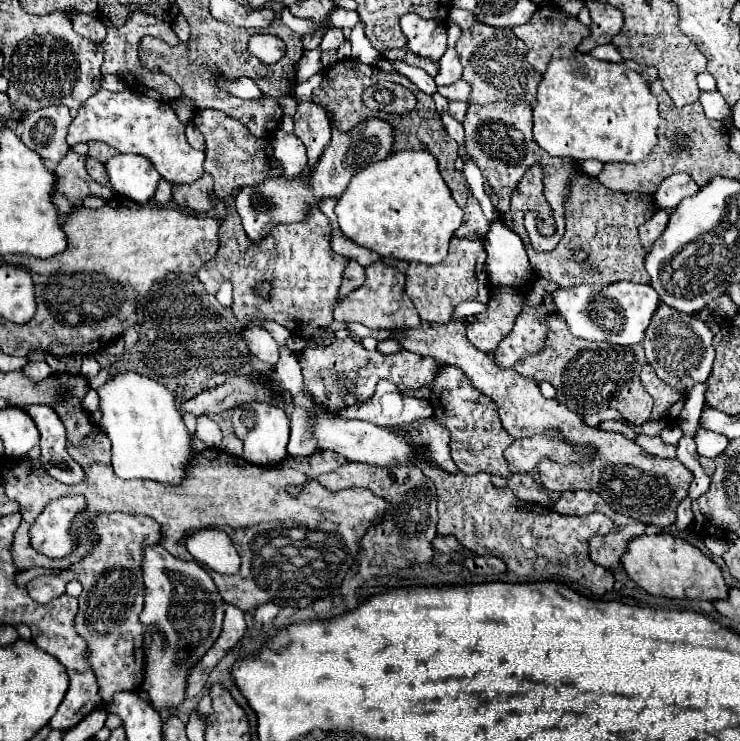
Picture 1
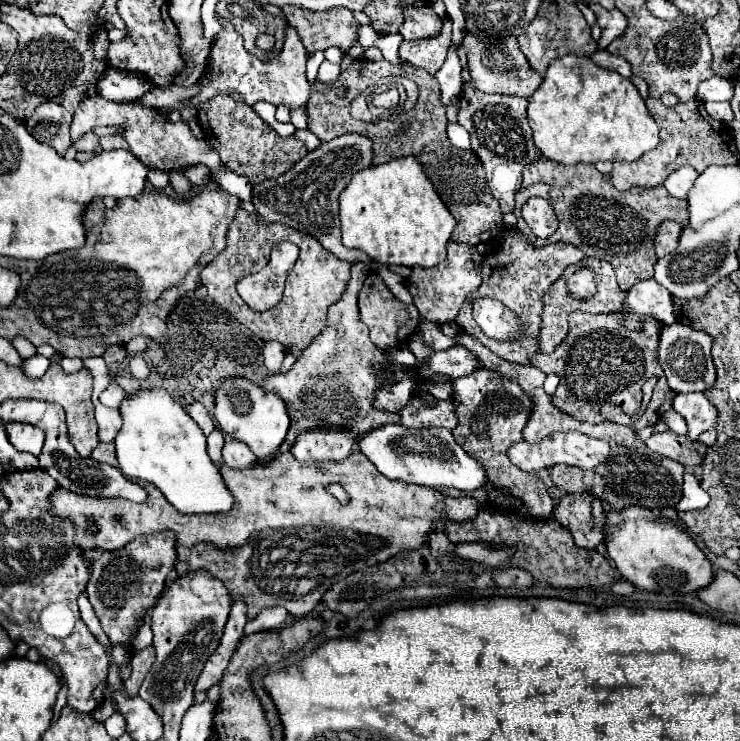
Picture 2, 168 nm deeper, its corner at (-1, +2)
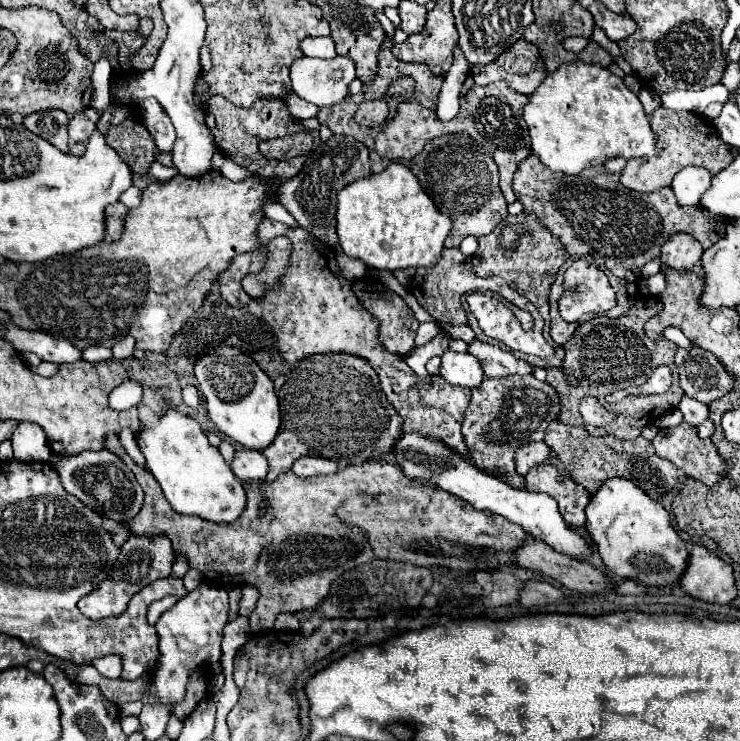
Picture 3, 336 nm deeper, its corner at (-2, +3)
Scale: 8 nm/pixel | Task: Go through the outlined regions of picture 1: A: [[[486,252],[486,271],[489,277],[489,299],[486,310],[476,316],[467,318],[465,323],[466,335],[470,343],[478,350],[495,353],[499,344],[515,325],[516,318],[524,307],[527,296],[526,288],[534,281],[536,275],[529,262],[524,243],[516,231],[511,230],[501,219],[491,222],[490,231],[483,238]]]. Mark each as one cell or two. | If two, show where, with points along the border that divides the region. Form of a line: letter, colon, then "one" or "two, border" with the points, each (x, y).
A: two, border (490, 287), (512, 285), (525, 288)

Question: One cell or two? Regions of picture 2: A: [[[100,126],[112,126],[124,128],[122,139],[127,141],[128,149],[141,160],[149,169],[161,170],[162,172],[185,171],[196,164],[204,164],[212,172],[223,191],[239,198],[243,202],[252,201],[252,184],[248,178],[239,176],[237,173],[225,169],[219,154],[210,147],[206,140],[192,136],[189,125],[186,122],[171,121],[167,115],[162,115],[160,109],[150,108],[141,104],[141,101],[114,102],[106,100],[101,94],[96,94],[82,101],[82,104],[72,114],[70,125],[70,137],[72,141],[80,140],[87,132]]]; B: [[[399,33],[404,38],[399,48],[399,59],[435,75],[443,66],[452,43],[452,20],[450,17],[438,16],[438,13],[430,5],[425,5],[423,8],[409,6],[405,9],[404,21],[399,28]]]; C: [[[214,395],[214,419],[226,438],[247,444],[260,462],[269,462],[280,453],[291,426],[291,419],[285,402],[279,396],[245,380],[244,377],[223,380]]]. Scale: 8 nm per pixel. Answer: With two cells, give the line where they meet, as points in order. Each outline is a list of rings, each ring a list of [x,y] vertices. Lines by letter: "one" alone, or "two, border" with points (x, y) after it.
A: one
B: two, border (443, 17), (441, 30), (438, 35), (424, 39), (404, 41)
C: one

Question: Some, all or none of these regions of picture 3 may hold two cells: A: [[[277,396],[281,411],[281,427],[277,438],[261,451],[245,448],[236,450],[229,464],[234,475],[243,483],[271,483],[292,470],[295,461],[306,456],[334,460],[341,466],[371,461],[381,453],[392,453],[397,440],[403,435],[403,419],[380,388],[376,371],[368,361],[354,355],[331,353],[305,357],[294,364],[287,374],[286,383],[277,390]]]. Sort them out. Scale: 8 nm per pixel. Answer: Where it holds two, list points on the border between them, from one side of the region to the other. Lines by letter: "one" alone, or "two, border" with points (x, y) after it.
A: two, border (260, 452), (263, 454), (268, 465), (268, 470), (263, 480)

